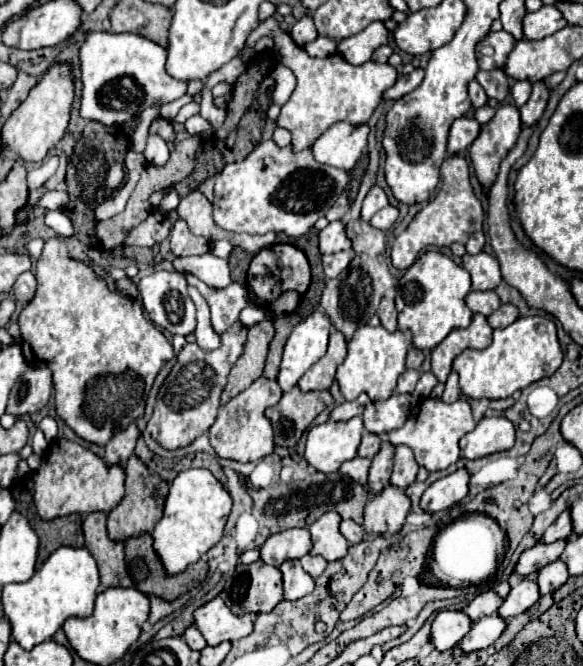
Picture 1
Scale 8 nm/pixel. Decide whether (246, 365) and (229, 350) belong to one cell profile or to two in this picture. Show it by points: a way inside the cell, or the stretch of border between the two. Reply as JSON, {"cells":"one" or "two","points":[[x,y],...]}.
{"cells":"two","points":[[220,405],[223,390],[228,382],[229,372],[231,372],[235,362],[244,352],[248,329]]}

